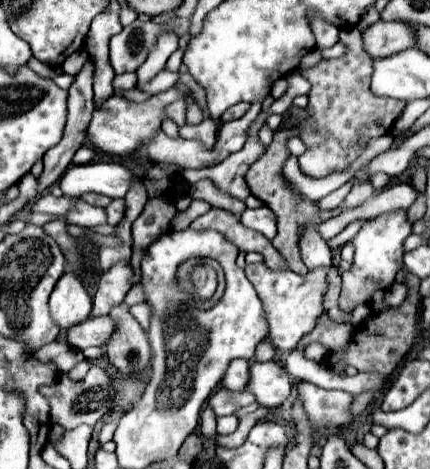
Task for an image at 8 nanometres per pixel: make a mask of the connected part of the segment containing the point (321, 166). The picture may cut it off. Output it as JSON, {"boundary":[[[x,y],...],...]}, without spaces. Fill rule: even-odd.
{"boundary":[[[355,26],[351,30],[341,30],[339,42],[347,48],[341,58],[321,60],[311,68],[299,68],[301,76],[311,84],[307,94],[309,104],[305,108],[305,116],[289,116],[289,126],[299,130],[299,138],[307,146],[299,156],[299,168],[309,178],[325,178],[329,174],[349,170],[373,138],[379,138],[393,128],[393,122],[407,106],[407,102],[377,98],[367,92],[367,72],[371,72],[373,58],[363,54],[361,32]]]}

